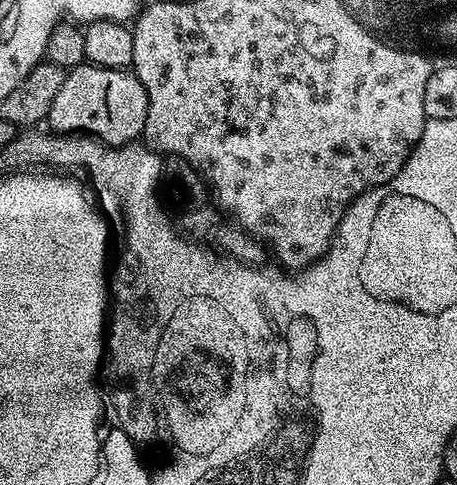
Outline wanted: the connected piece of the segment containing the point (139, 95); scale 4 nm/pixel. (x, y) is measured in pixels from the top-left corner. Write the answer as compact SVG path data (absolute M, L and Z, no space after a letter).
M83 64L66 70L64 84L52 100L48 119L51 131L62 136L93 136L107 146L128 146L142 138L148 116L148 92L129 69Z

